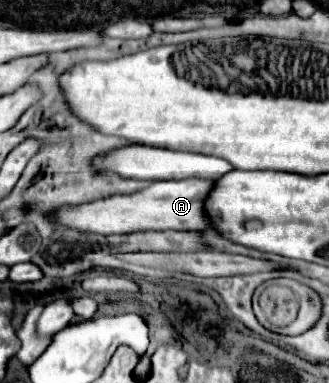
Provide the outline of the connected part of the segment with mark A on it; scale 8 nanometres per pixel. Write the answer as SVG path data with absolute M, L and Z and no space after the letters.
M198 178L166 180L153 182L148 188L134 192L130 196L110 196L82 206L60 208L56 220L64 226L72 226L84 232L98 232L98 234L126 234L136 230L196 230L198 226L206 226L200 232L212 234L218 240L226 240L212 230L214 224L204 208L204 202L210 190L214 188L214 180L198 180Z

